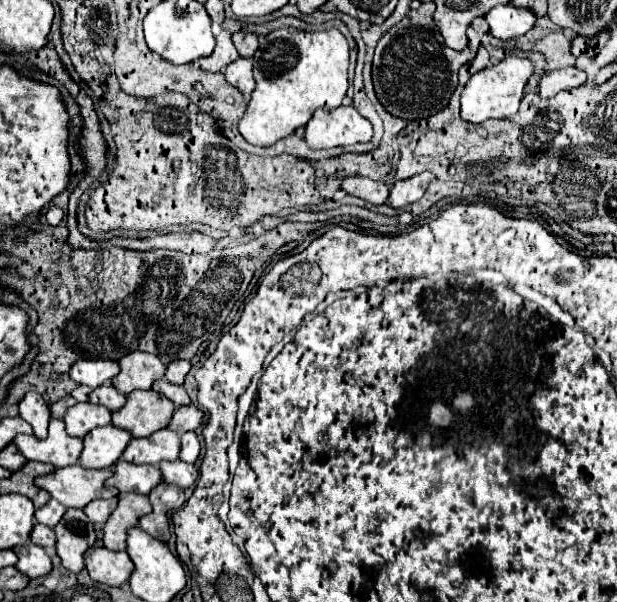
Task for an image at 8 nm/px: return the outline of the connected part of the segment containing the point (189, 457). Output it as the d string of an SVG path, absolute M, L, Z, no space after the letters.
M185 432L181 436L181 454L179 454L179 458L183 462L195 462L197 456L199 456L199 450L201 450L201 446L199 446L199 440L197 440L195 432Z

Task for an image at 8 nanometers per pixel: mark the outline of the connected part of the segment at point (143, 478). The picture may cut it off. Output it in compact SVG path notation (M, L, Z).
M119 460L113 468L113 476L107 480L113 488L121 492L139 492L149 494L161 482L161 472L155 466L137 466L125 460Z

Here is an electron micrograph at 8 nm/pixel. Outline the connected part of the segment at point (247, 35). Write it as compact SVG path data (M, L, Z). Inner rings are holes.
M237 32L237 34L233 34L233 42L241 56L253 56L255 50L259 48L257 34L253 34L253 32Z

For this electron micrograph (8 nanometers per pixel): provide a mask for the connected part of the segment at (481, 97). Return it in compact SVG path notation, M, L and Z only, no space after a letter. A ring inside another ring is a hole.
M509 54L503 58L499 64L493 64L489 68L479 70L477 74L471 76L467 86L463 88L461 94L461 116L467 122L479 124L489 118L509 118L519 110L523 90L527 86L527 80L531 78L535 66L529 58L521 58L515 54Z

